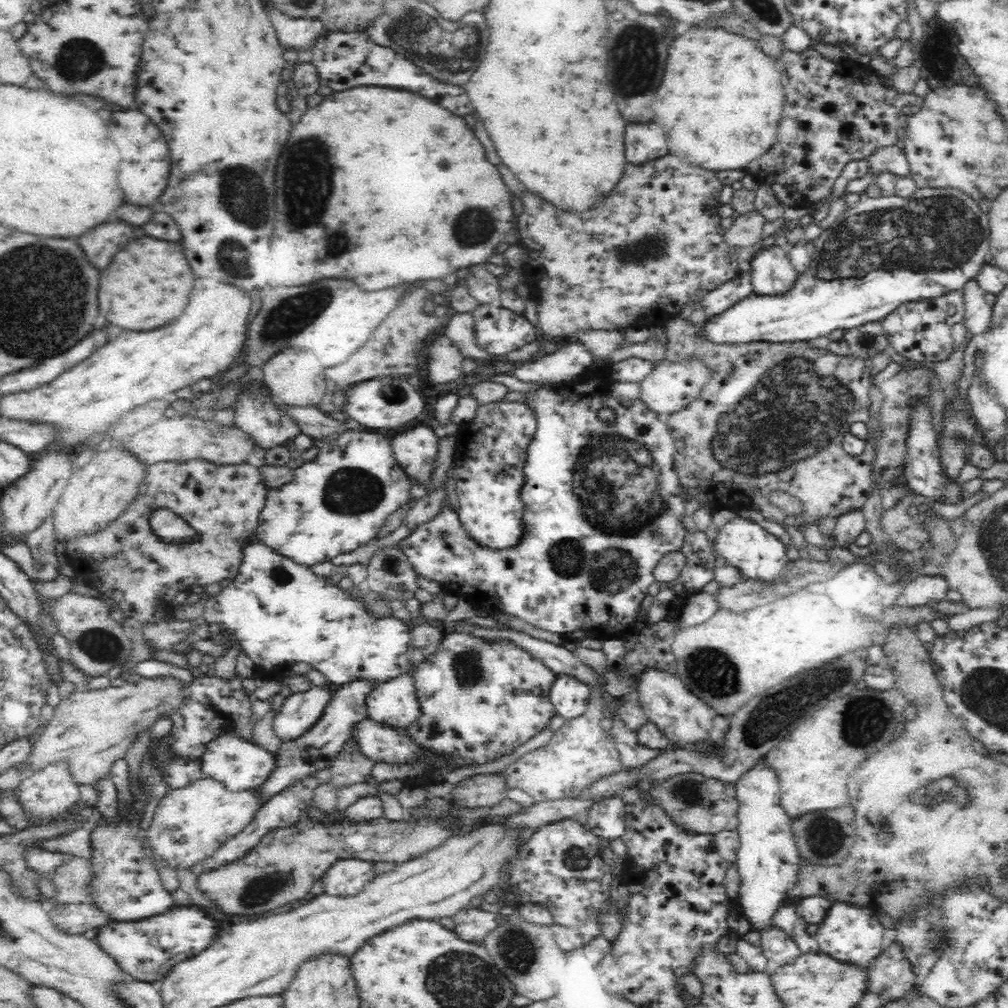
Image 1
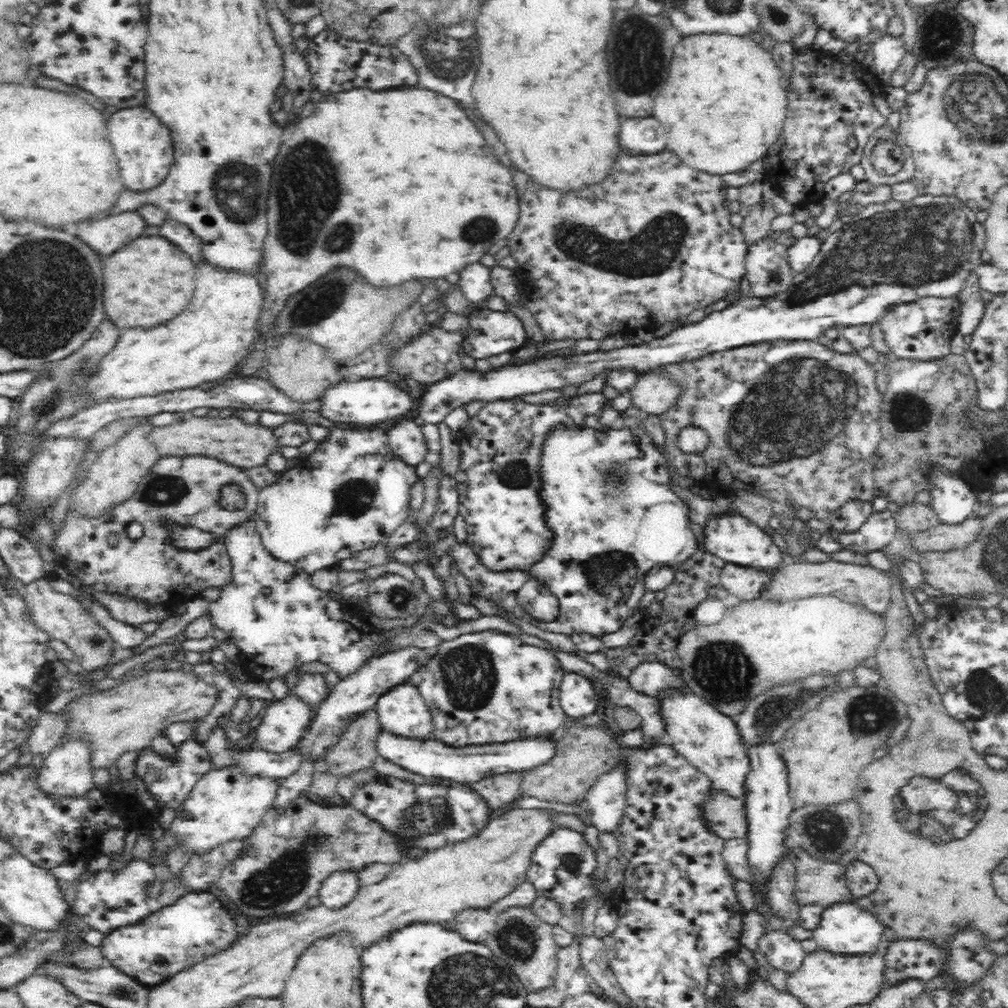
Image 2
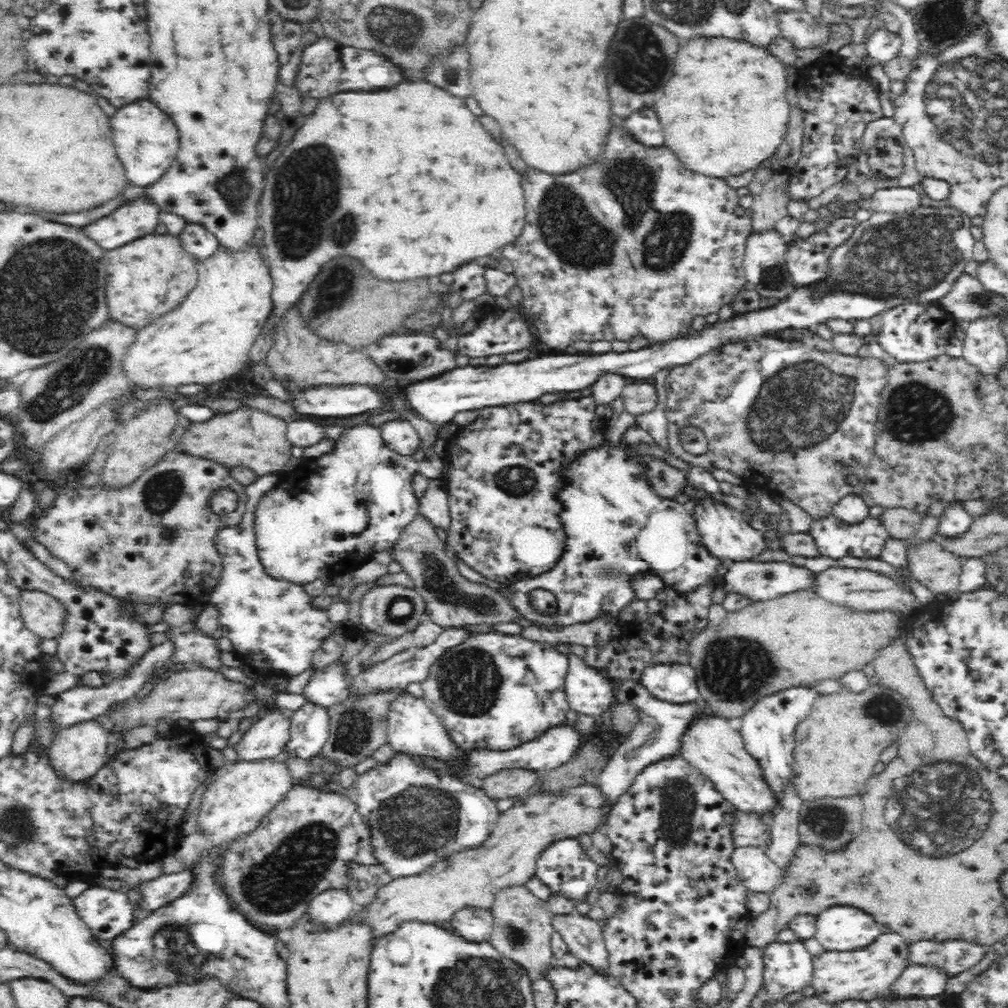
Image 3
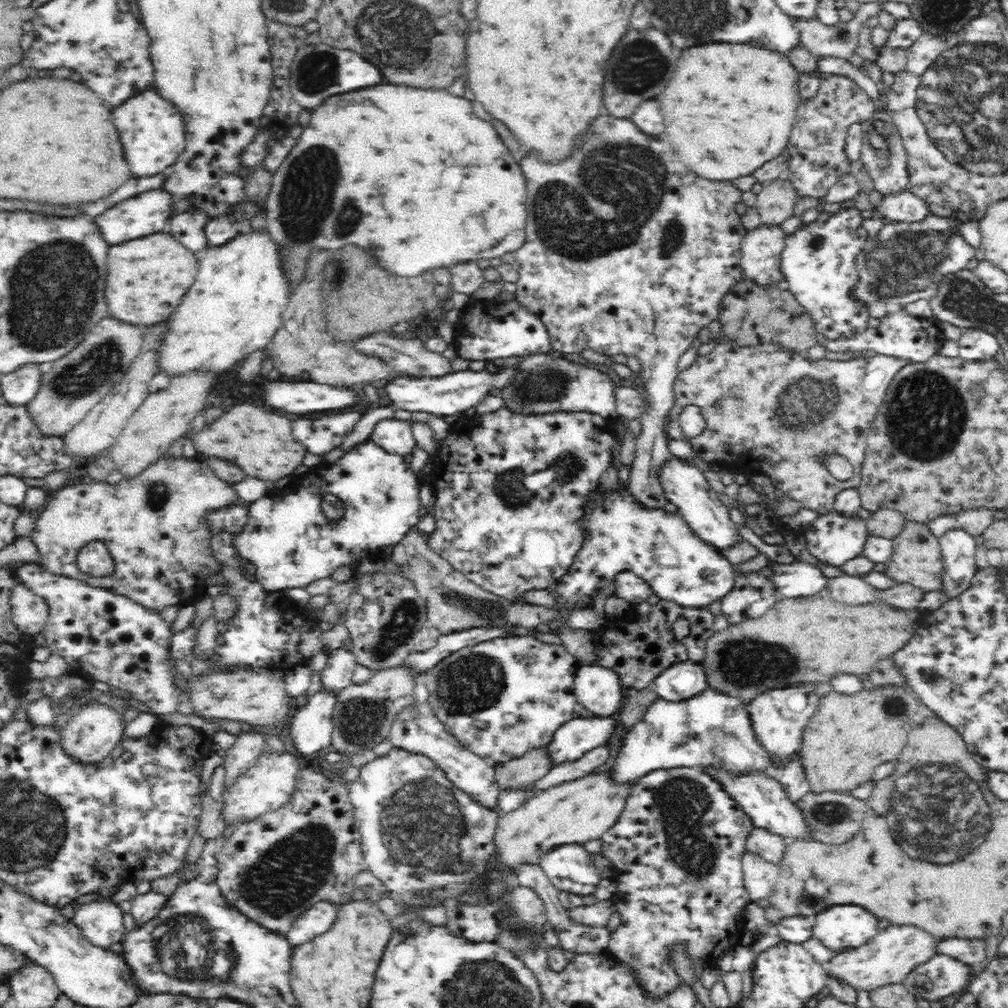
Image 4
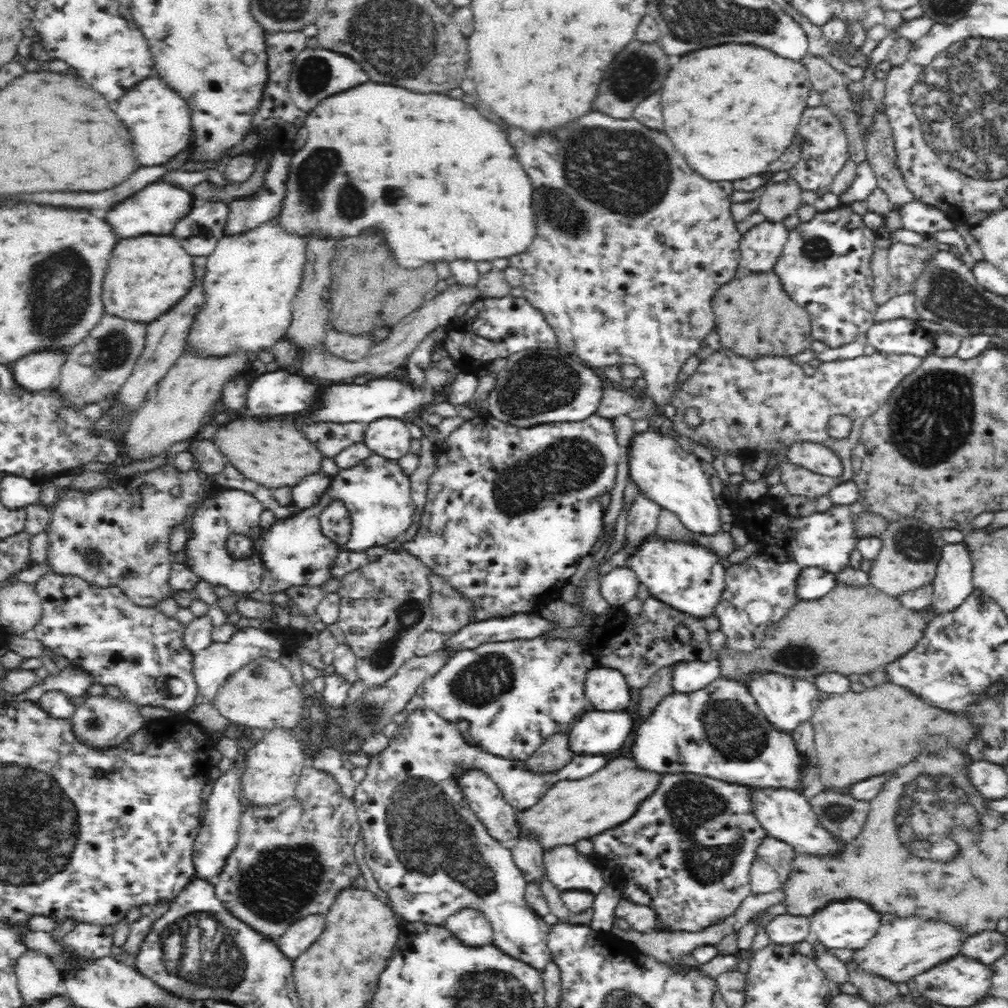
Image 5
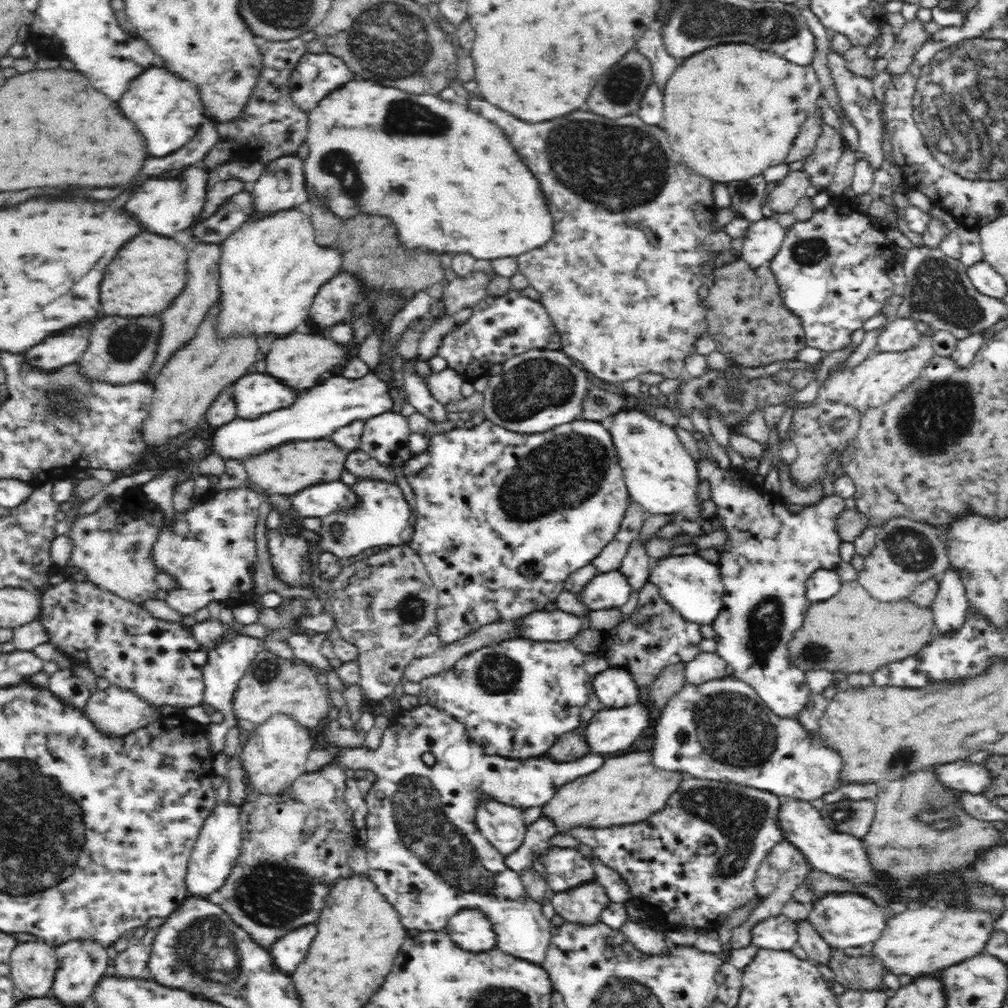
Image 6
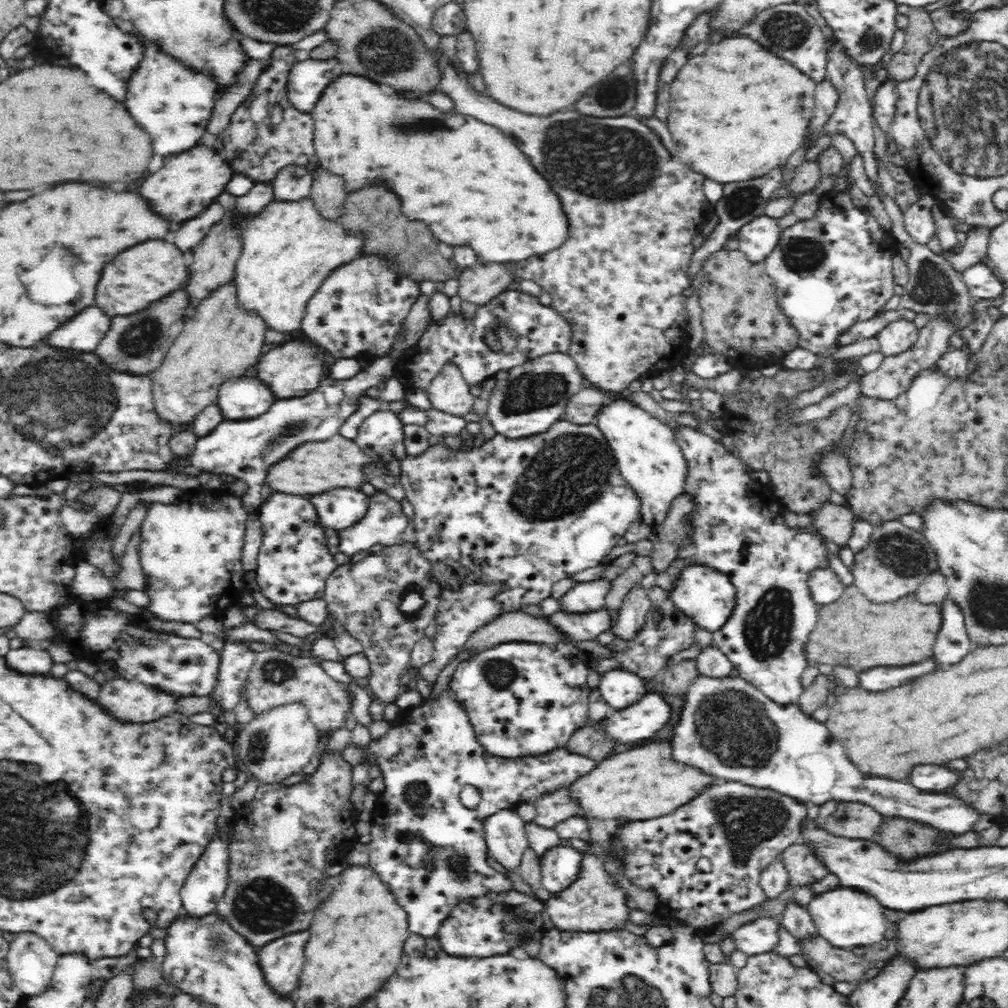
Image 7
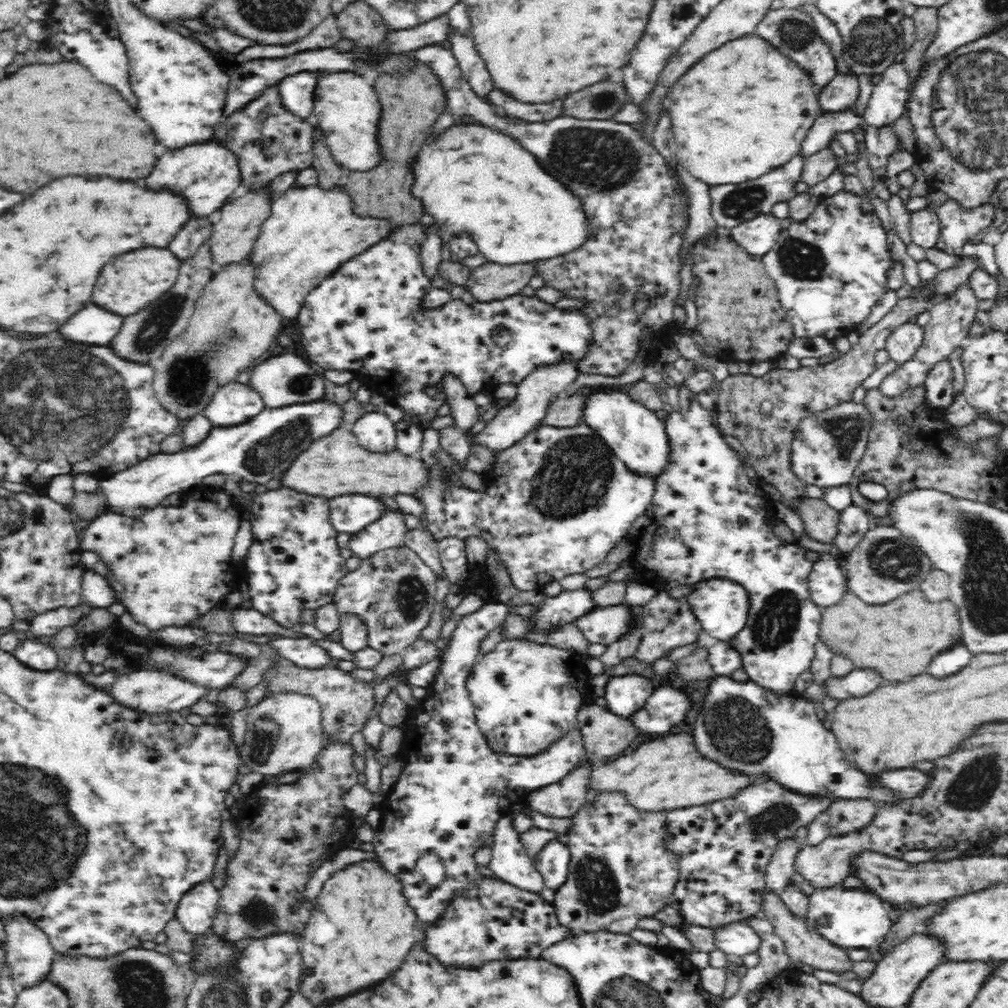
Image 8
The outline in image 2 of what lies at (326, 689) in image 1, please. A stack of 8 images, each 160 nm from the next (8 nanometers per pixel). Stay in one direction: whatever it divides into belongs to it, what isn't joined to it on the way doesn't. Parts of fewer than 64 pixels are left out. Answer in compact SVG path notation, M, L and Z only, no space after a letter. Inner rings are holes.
M294 694L268 703L261 714L262 722L255 728L253 746L265 755L292 749L316 716L316 708Z

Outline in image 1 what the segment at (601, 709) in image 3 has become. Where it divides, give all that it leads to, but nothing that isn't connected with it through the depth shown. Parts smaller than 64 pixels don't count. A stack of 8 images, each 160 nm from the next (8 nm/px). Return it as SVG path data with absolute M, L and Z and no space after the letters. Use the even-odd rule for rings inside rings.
M560 673L549 686L548 698L557 721L574 718L586 712L589 707L591 686L571 674Z

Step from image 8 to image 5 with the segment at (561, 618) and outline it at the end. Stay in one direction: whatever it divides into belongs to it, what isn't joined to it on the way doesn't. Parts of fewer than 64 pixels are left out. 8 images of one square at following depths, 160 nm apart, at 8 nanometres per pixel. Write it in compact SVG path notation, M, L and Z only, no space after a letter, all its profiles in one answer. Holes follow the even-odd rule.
M616 567L608 574L601 576L599 581L600 593L606 598L606 601L620 607L637 597L638 586L640 586L636 573L627 567Z

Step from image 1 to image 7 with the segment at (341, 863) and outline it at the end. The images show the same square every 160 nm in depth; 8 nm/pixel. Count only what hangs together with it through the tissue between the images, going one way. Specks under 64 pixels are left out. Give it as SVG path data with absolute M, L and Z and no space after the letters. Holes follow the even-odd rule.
M302 930L278 938L257 948L259 964L272 987L285 995L292 994L304 966L304 946L310 932Z

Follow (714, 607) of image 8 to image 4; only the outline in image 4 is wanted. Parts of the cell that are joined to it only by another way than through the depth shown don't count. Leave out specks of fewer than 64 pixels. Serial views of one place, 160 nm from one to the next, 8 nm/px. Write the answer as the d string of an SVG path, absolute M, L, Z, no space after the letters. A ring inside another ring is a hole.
M624 482L616 484L616 488L604 494L597 489L593 491L585 504L585 513L579 518L579 525L583 541L576 551L572 566L568 568L568 572L546 587L554 596L554 606L564 615L576 608L594 607L600 590L606 592L606 598L615 595L616 574L625 571L644 578L660 599L674 601L686 607L707 607L712 602L720 600L734 588L734 580L736 576L740 576L740 566L729 562L718 550L694 534L680 512L668 512L660 507L649 507L640 503Z

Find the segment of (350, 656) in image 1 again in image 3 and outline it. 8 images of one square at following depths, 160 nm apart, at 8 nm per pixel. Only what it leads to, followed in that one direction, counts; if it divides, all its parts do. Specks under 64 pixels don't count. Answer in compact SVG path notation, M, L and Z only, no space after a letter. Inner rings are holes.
M273 477L258 478L257 482L247 485L246 491L249 500L241 521L236 526L220 529L214 537L213 548L222 558L223 572L220 582L212 589L209 604L216 607L223 636L231 640L233 650L242 656L243 669L251 671L257 677L274 674L292 676L308 670L311 660L314 654L320 650L322 642L336 634L342 635L342 628L338 623L330 622L326 609L316 608L312 604L313 596L308 593L305 585L268 574L267 568L261 562L256 546L255 506L260 497L276 487L276 480L268 480L268 478Z

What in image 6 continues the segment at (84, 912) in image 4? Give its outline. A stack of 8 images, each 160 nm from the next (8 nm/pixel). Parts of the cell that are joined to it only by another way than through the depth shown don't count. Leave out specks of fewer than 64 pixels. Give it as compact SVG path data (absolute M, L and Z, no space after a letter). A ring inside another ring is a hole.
M90 938L67 940L59 947L55 947L55 953L58 967L50 996L59 998L65 1005L80 1006L88 1000L93 986L106 972L110 956L100 941Z

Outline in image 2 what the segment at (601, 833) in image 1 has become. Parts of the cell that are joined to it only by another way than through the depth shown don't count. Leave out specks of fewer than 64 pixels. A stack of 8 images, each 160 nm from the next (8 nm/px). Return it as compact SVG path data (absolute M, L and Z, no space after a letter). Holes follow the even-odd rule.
M621 762L608 774L602 774L585 797L587 818L600 833L612 833L620 828L627 802L625 777Z

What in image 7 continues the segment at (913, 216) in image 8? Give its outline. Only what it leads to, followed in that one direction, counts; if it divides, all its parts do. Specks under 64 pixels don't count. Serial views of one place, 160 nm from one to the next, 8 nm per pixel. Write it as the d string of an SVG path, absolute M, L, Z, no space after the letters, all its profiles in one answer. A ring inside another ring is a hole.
M926 194L903 212L905 229L916 242L928 243L934 236L935 221L931 213L932 206L934 198Z

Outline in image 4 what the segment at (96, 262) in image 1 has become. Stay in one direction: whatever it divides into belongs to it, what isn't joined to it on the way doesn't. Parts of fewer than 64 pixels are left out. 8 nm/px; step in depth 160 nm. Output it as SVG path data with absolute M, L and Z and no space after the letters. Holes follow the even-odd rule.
M150 190L150 192L142 192L138 194L136 198L130 198L130 200L124 200L120 204L116 204L114 208L110 208L104 216L98 216L94 222L96 226L100 228L100 234L102 238L116 246L116 244L122 244L126 240L136 240L136 238L142 238L142 236L148 236L148 234L156 234L160 230L164 230L164 224L171 218L168 218L168 214L172 216L171 204L173 200L169 196L160 190Z

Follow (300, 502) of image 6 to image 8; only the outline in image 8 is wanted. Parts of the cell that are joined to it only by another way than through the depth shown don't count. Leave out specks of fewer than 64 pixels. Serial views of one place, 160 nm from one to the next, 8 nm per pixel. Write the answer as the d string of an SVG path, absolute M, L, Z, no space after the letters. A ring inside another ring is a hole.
M346 494L328 499L329 517L336 532L353 535L386 510L380 499Z

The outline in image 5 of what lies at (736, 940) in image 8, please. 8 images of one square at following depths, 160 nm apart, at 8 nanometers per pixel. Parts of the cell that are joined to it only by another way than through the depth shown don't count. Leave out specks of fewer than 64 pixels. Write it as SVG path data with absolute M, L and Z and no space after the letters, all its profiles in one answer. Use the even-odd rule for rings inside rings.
M790 914L772 917L771 922L767 925L767 934L771 942L789 945L802 941L808 942L813 938L809 918Z

